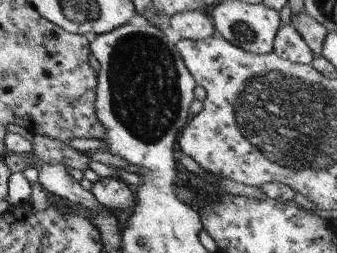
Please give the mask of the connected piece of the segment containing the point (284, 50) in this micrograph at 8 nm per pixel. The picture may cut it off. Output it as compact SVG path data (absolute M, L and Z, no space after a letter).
M292 24L279 27L273 41L274 55L291 62L310 65L314 61L313 51L307 47L305 36L299 34Z

